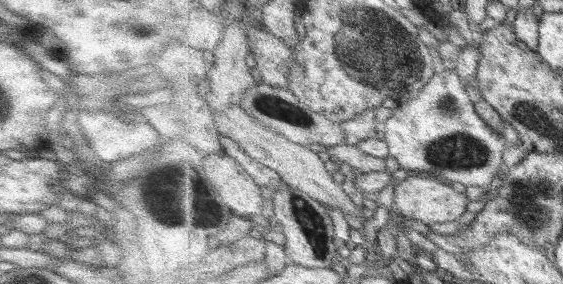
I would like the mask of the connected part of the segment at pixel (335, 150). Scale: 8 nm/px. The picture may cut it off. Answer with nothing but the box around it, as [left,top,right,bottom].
[323,143,393,174]

